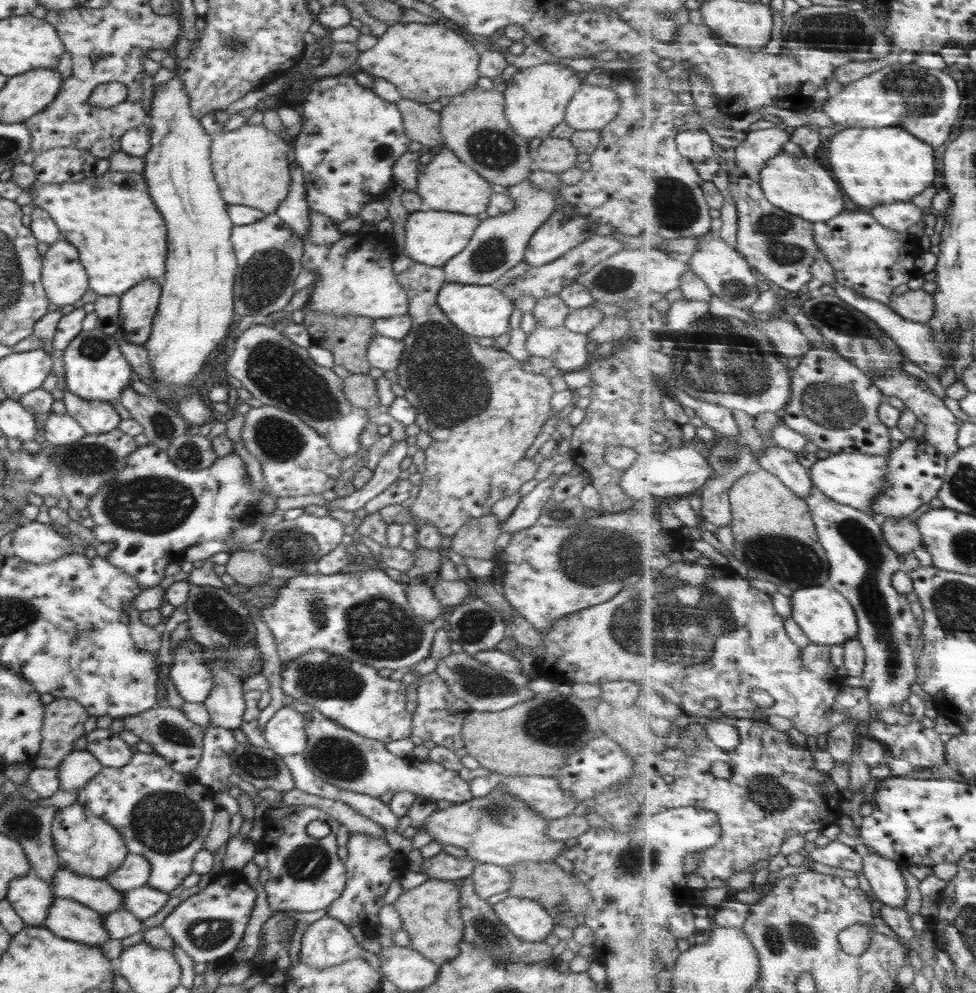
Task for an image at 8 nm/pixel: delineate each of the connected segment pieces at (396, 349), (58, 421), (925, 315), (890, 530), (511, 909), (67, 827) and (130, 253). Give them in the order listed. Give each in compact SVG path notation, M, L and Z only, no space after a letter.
M378 334L368 341L367 347L366 355L370 366L375 366L383 371L396 370L405 348L403 340Z
M51 412L43 427L46 443L50 445L67 445L80 440L87 433L68 413Z
M923 289L909 290L891 302L891 307L910 320L929 323L938 315L938 304L935 296Z
M902 516L900 518L889 517L882 521L882 529L891 547L896 552L899 552L900 555L906 556L913 553L918 546L924 546L925 538L924 533L919 527L919 519L914 521L909 516Z
M509 896L493 905L498 918L522 940L541 942L558 924L535 900Z
M77 802L55 812L51 836L55 851L72 872L93 879L107 880L129 853L120 832Z
M108 171L103 175L97 177L90 177L76 183L62 183L62 184L46 184L29 186L29 193L32 196L31 205L35 208L44 209L59 229L59 234L63 236L72 246L77 248L79 254L79 261L83 264L84 270L87 272L90 290L94 290L98 296L123 295L131 286L136 286L138 282L152 278L162 283L166 272L166 257L167 257L167 232L164 217L160 215L160 211L156 209L156 204L152 202L151 196L148 192L148 187L143 177L143 173L137 172L116 172Z

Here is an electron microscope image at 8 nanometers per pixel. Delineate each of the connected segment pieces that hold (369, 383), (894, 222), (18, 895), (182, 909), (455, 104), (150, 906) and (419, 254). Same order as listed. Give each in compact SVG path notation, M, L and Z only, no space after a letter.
M351 374L343 380L343 391L347 401L356 408L371 411L379 406L376 380L369 374Z
M912 201L880 205L873 207L870 212L882 225L898 232L907 232L925 218L924 209Z
M33 875L15 878L7 890L7 899L26 925L42 927L54 900L51 884Z
M224 869L202 891L180 902L164 918L161 927L195 963L216 963L228 957L243 937L256 897L241 871Z
M479 87L450 98L450 104L439 112L442 117L440 132L444 147L450 149L462 163L483 176L489 183L512 186L522 182L535 170L528 140L520 137L506 121L504 96Z
M143 886L123 891L123 906L134 916L144 920L154 916L170 899L169 893Z
M424 209L410 213L406 222L405 254L422 264L443 267L453 256L460 254L470 242L481 220L456 212Z

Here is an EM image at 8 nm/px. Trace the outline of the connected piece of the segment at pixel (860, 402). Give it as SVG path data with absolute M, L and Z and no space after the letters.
M815 345L801 358L800 365L795 369L793 397L791 403L782 412L782 419L783 423L805 434L820 449L828 450L831 454L862 452L886 455L893 451L890 427L882 422L879 411L884 402L886 396L883 390L862 368L852 364L851 360L842 356L832 346Z

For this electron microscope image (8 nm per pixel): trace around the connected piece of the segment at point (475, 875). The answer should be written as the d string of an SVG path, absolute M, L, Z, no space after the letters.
M477 863L471 877L477 895L484 899L506 892L512 886L509 869L497 864Z

